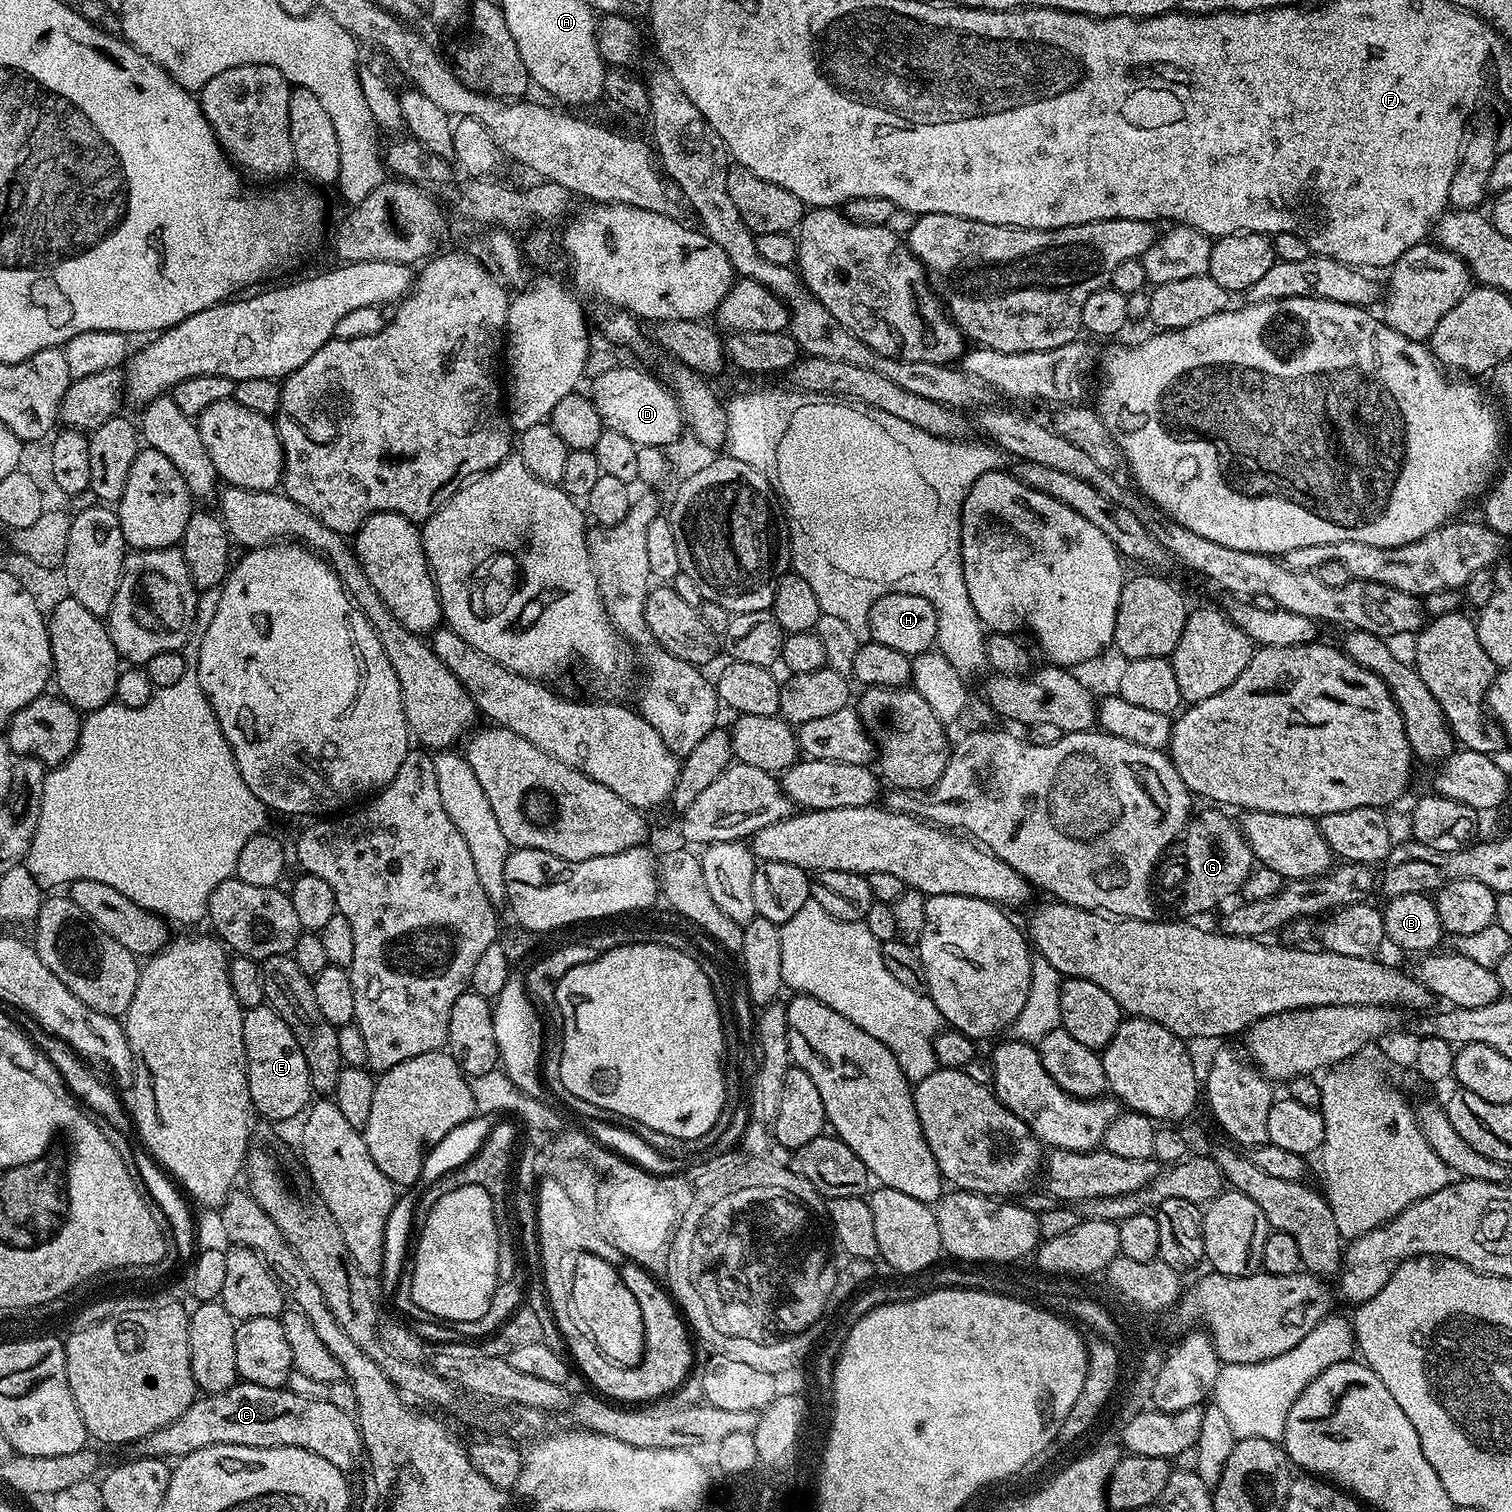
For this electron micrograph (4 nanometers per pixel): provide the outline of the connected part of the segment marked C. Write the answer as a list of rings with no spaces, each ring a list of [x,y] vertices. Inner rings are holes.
[[[237,1382],[221,1392],[210,1392],[193,1400],[174,1422],[146,1434],[131,1445],[133,1457],[152,1456],[171,1461],[189,1456],[206,1446],[233,1444],[251,1448],[301,1448],[334,1462],[334,1466],[351,1470],[365,1455],[364,1438],[353,1414],[338,1410],[332,1401],[318,1396],[303,1396],[287,1387],[267,1388]]]

